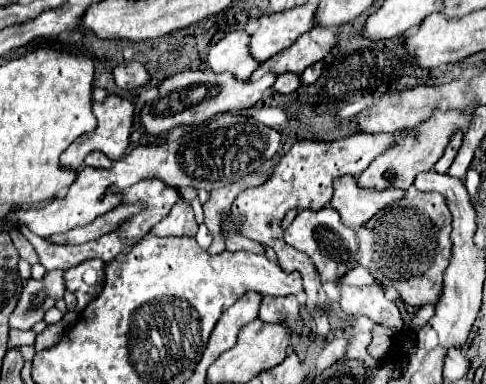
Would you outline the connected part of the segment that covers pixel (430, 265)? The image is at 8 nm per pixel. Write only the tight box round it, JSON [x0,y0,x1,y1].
[357,193,451,307]

